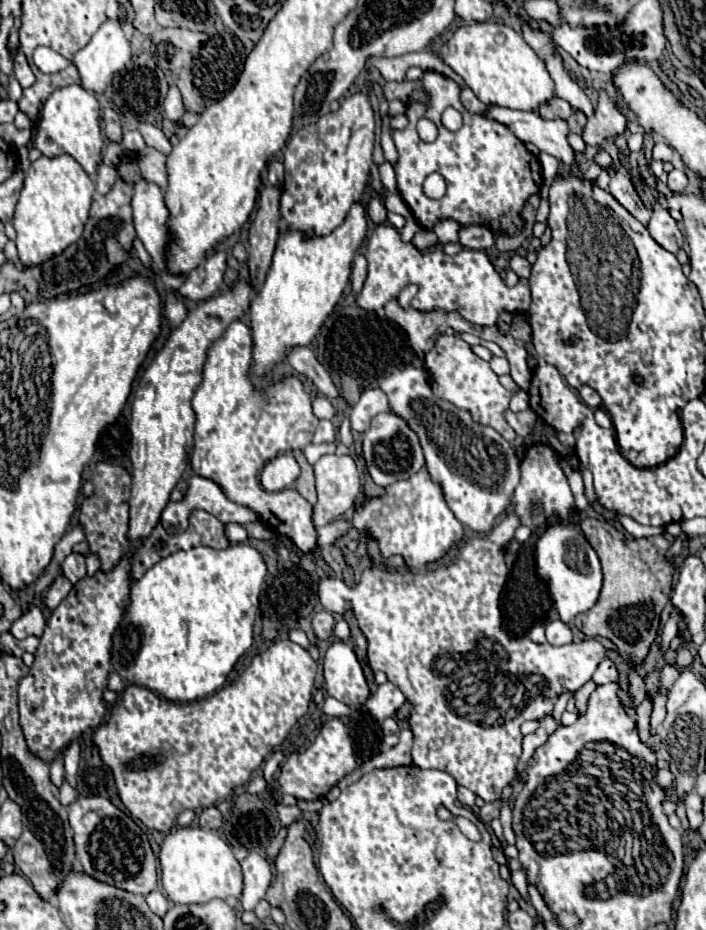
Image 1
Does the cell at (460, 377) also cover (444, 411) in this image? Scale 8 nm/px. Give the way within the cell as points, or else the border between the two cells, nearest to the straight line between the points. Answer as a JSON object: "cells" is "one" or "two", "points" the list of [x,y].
{"cells":"two","points":[[422,365],[428,371],[433,390],[439,398],[452,402],[459,408],[467,409],[473,415],[475,422],[489,425],[496,430]]}

